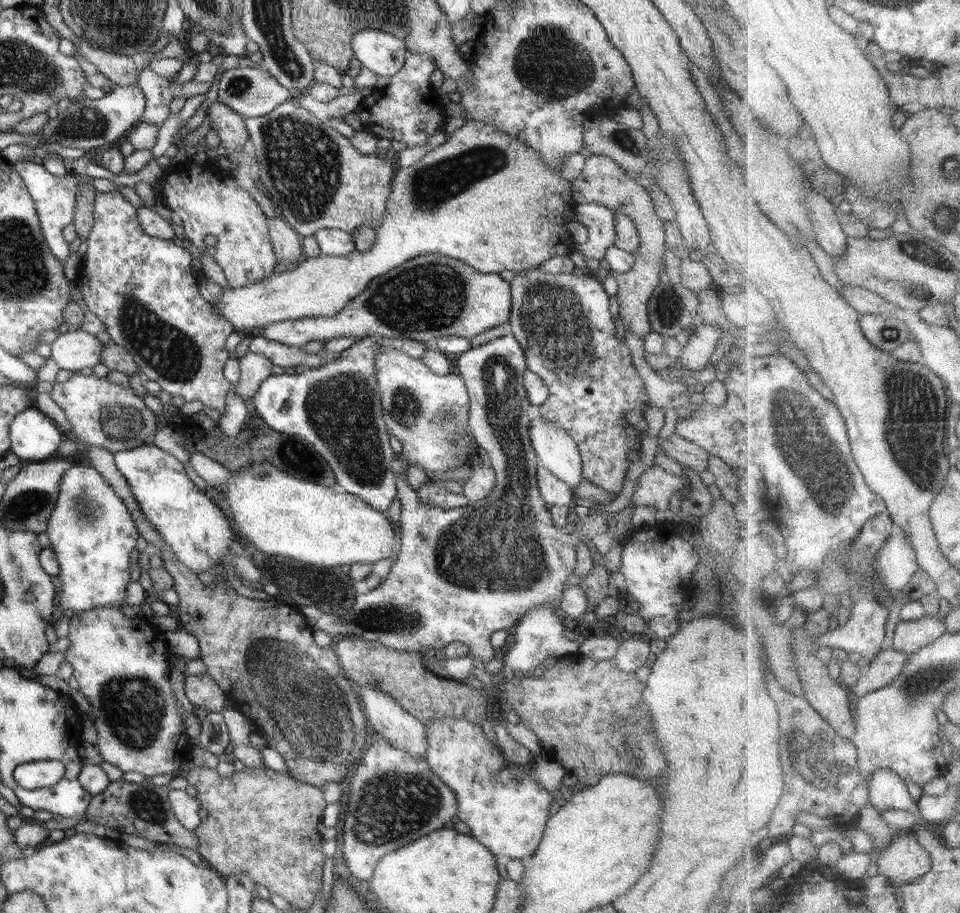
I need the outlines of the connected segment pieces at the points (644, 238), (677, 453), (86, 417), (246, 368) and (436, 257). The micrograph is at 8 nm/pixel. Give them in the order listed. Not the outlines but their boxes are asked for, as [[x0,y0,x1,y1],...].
[[571,155,666,337],[657,434,710,473],[52,372,158,453],[234,351,273,401],[257,254,512,347]]

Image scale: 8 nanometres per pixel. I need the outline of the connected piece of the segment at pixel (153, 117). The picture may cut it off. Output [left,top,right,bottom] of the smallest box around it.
[137,66,174,129]

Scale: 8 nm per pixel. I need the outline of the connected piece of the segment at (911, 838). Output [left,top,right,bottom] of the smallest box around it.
[876,831,934,887]

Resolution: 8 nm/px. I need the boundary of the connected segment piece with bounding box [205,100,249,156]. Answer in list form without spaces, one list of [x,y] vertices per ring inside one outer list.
[[[220,100],[208,106],[205,116],[207,123],[220,138],[221,152],[225,156],[241,152],[249,139],[244,117]]]

